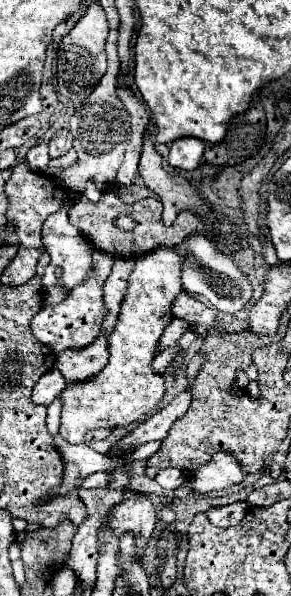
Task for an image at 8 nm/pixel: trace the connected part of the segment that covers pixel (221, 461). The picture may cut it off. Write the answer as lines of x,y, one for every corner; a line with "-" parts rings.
218,452
206,466
194,472
194,476
190,478
190,486
194,488
194,492
210,492
238,484
242,480
244,472
236,458
230,452

